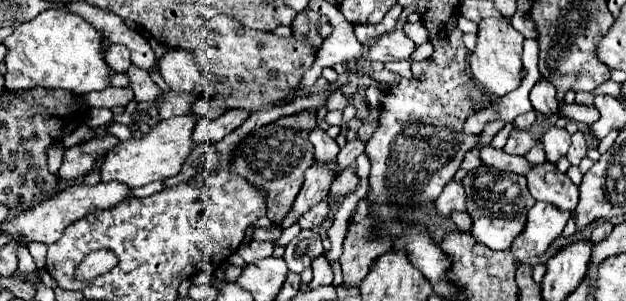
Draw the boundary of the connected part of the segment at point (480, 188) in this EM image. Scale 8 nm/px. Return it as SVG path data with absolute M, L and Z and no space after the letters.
M480 166L476 170L470 170L464 180L466 188L466 202L468 202L468 214L472 216L472 236L476 242L492 248L492 250L508 250L514 242L514 238L524 230L526 214L536 204L536 200L530 196L526 178L512 172L498 172L490 166Z

